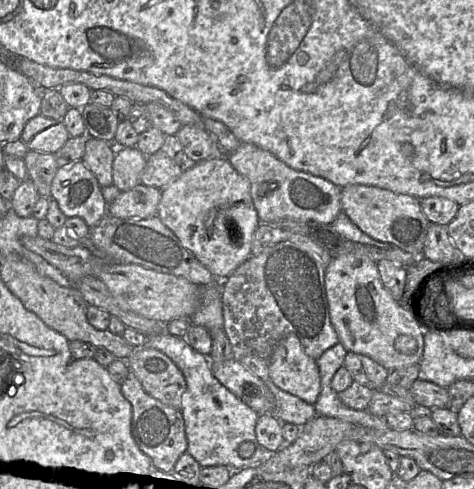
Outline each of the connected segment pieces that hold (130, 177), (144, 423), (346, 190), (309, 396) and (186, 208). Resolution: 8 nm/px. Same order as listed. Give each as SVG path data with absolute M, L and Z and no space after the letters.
M115 147L112 166L113 184L127 191L140 184L140 175L146 166L146 156L136 147Z
M131 370L120 387L123 396L132 406L132 435L139 448L152 460L152 468L175 470L177 459L187 451L188 446L181 411L171 408L149 395Z
M352 184L340 188L342 188L342 212L364 233L375 240L396 245L403 250L419 255L419 257L424 257L423 250L431 222L423 213L420 199L362 184Z
M294 334L275 346L269 360L269 378L279 389L312 405L321 391L317 362L304 352Z
M224 156L185 166L177 180L161 189L156 216L217 279L226 279L252 255L254 233L261 224L253 203L249 180L238 173Z

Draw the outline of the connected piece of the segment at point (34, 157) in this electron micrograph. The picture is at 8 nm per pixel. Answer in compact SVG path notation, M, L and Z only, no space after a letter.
M29 150L23 160L39 195L50 198L51 184L58 170L54 154Z

